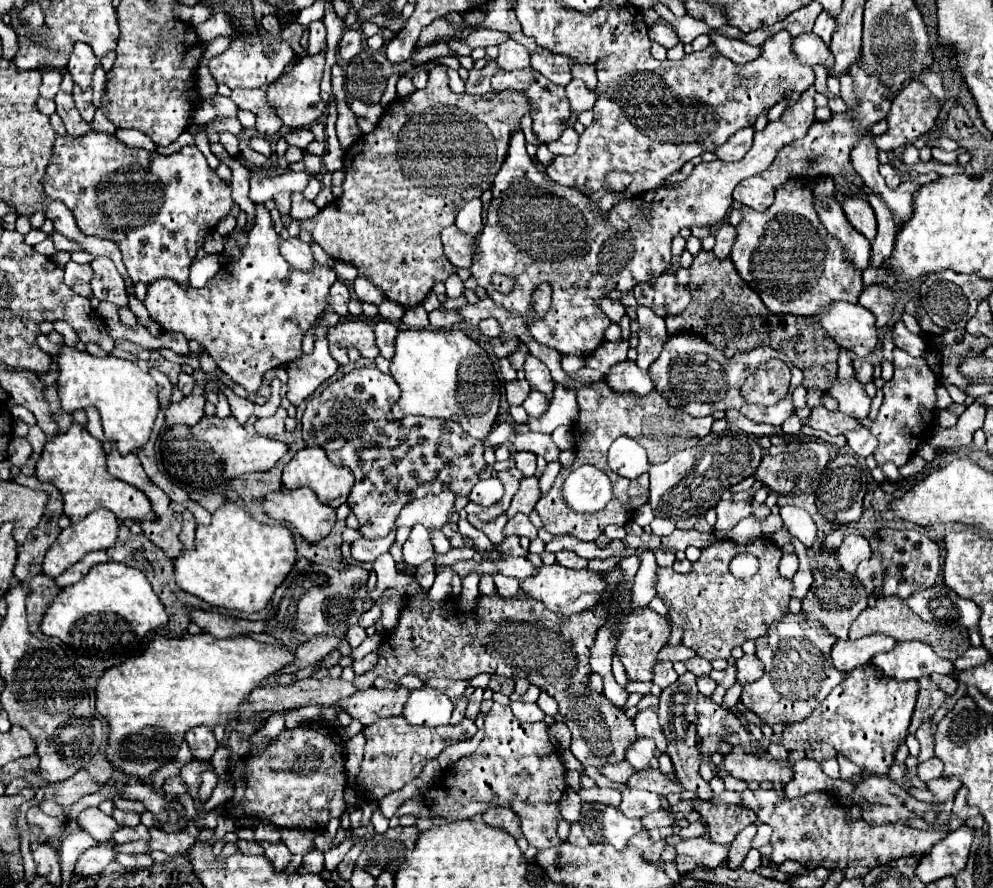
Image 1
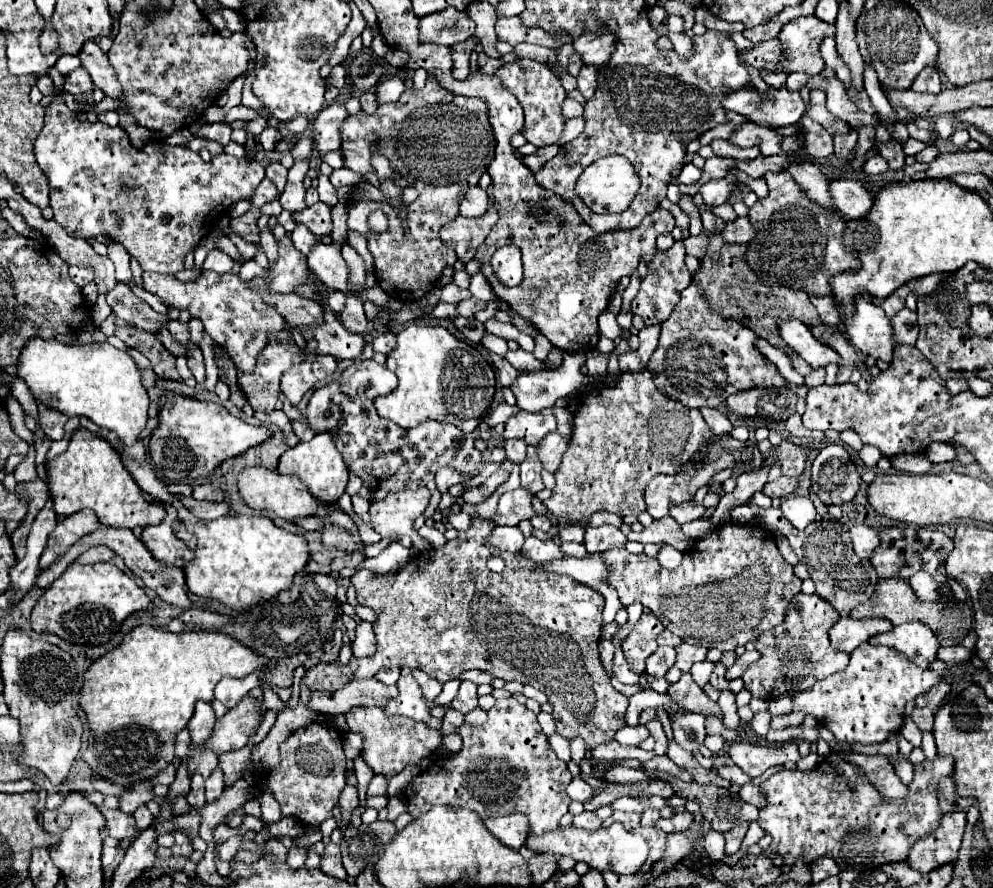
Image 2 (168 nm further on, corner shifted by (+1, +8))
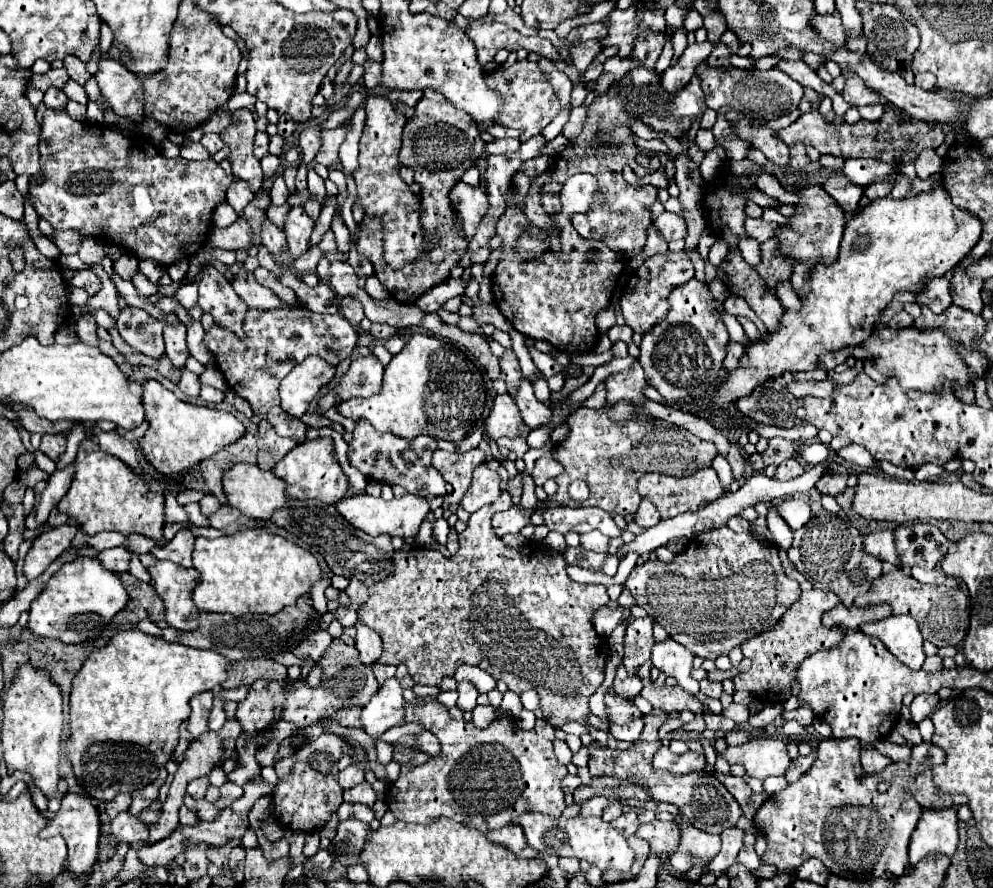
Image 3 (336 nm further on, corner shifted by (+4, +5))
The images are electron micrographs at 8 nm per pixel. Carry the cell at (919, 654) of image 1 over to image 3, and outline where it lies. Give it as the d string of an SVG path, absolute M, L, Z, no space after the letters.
M888 616L876 622L860 624L860 630L868 636L878 638L886 650L890 650L902 664L912 670L920 670L924 664L924 650L922 650L922 634L912 620L912 616Z

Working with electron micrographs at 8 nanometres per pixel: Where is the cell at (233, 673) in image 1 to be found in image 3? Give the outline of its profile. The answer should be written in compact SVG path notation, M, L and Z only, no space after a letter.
M140 630L118 632L106 646L90 652L90 656L84 662L84 666L80 668L80 672L72 680L72 690L70 690L70 734L68 734L68 748L66 748L66 756L68 756L68 760L70 760L72 768L74 768L74 776L76 776L78 784L82 786L82 790L90 798L96 798L100 802L110 802L116 794L134 792L134 790L140 790L140 788L152 784L158 778L160 766L164 766L170 760L170 756L172 756L172 752L174 752L174 748L178 744L178 728L190 716L190 698L194 694L204 692L204 690L218 690L220 688L220 682L226 680L226 668L228 668L228 664L230 664L230 660L226 660L218 652L184 648L182 644L170 644L170 642L166 642L162 638L148 636L148 634L140 632Z

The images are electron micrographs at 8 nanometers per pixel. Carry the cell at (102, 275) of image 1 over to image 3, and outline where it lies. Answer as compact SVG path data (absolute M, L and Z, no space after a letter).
M128 306L124 312L120 312L116 320L116 328L120 330L120 336L138 352L146 356L160 358L164 354L164 340L162 330L164 322L156 320L148 312L140 308Z

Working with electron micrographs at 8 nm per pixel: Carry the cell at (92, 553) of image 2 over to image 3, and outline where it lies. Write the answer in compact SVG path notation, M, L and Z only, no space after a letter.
M116 546L98 554L98 560L104 568L112 572L130 572L130 552L124 546Z

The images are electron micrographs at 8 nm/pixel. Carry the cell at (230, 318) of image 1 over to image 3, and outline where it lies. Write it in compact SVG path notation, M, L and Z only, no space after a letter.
M214 266L202 272L198 304L204 312L210 312L214 316L214 322L218 326L236 332L238 338L244 338L242 322L248 306L244 300L240 300L240 296L236 296L232 284Z

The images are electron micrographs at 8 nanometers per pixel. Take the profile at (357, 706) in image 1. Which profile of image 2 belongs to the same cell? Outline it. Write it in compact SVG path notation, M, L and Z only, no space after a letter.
M373 677L367 681L349 681L349 685L333 693L311 693L309 707L327 715L339 715L347 713L351 707L383 707L395 697L397 685L385 685Z

